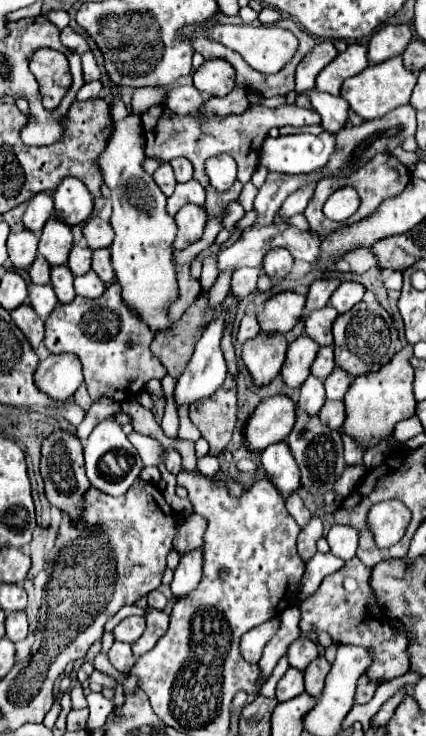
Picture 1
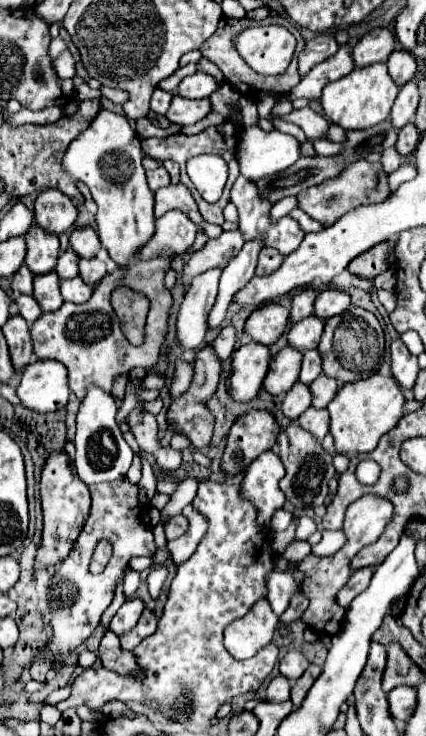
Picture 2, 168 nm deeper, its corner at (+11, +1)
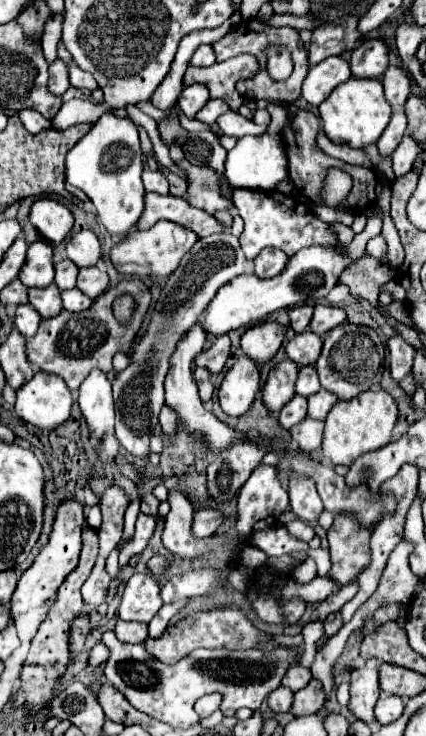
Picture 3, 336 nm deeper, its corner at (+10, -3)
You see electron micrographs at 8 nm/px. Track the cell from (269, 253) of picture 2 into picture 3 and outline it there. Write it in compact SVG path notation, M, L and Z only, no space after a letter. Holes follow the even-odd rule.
M264 249L256 259L254 259L254 273L258 277L270 279L278 275L288 261L288 255L278 251L278 249Z

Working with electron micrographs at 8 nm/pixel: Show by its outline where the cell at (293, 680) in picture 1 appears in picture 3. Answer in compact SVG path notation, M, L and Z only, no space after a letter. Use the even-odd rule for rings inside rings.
M278 687L278 689L274 689L270 695L268 695L268 705L270 705L270 709L274 711L274 713L286 713L286 711L290 711L290 705L292 705L292 691L290 689L286 689L286 687Z

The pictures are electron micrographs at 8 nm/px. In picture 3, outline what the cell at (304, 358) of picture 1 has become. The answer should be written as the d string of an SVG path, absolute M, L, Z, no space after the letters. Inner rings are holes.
M280 361L276 363L266 379L264 385L264 405L270 411L280 411L286 401L290 401L290 397L294 397L294 383L298 377L298 365L294 365L294 361Z

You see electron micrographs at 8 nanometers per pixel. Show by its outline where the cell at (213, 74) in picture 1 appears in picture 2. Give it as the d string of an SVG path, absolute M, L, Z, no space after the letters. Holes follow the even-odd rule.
M197 71L195 75L185 77L185 79L179 83L177 93L179 93L181 97L187 97L187 99L205 99L205 97L209 97L217 87L219 87L219 85L217 85L217 81L215 81L211 75L203 73L203 71Z

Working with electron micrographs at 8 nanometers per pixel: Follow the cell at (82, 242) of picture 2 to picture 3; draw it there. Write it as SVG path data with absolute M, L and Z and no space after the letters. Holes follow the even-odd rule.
M92 231L74 233L66 245L68 259L72 259L78 267L92 267L100 259L100 241Z

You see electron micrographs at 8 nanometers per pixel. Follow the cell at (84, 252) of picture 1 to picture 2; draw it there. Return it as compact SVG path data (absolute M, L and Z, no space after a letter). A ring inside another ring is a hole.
M67 249L65 253L59 255L59 259L57 259L57 267L55 267L55 273L57 273L61 279L77 277L77 275L79 275L77 263L79 263L79 257L77 257L71 249Z

